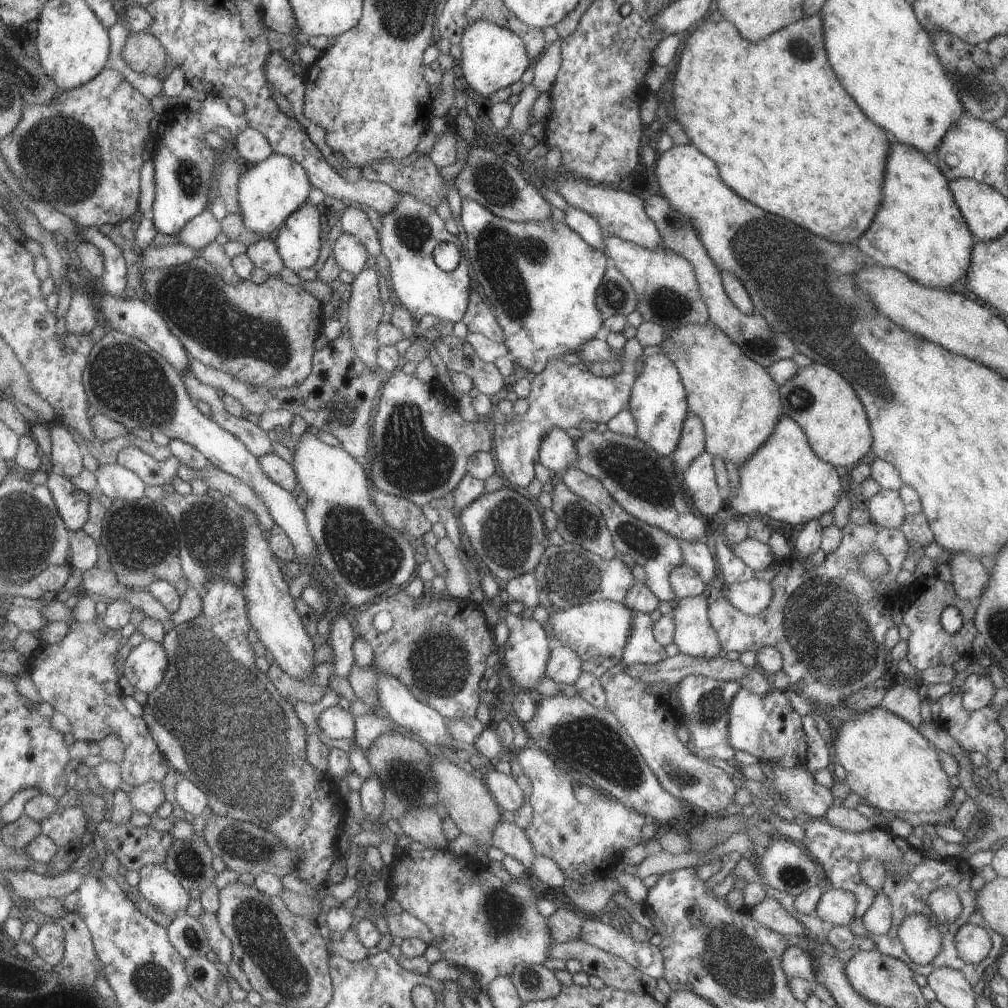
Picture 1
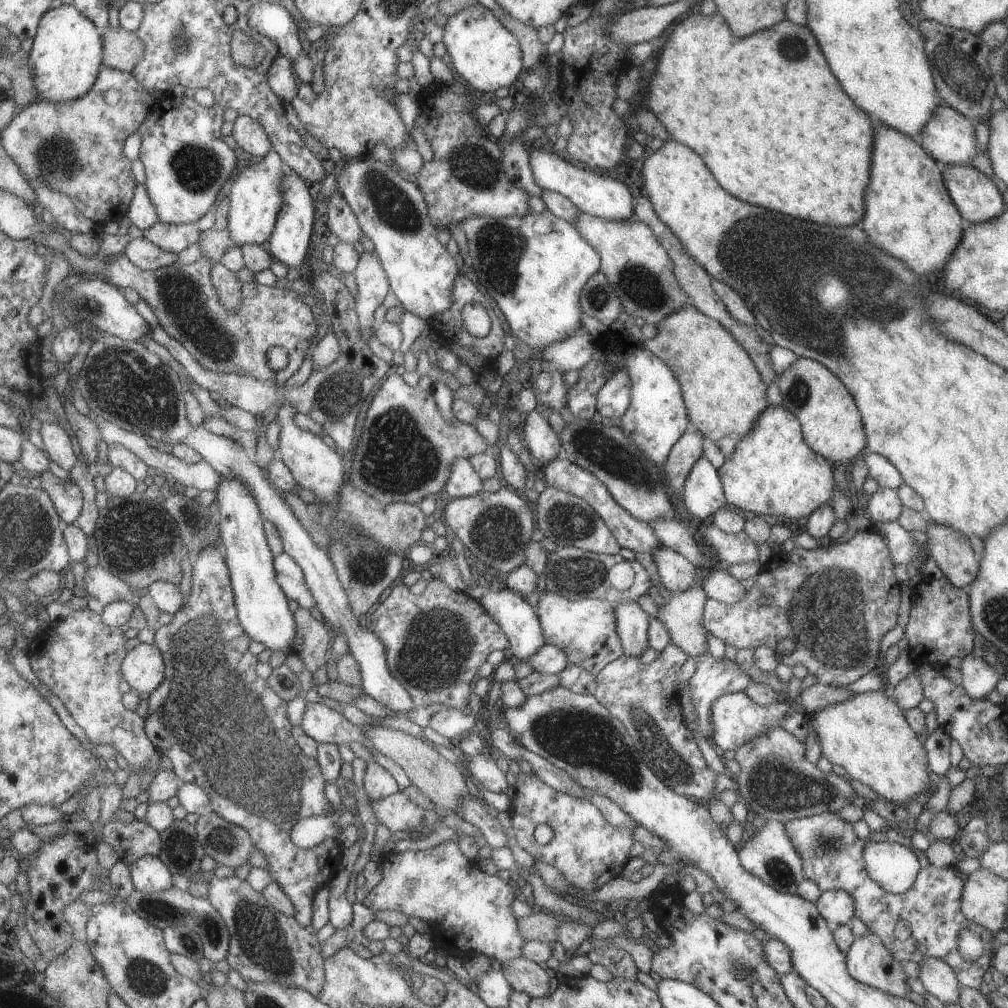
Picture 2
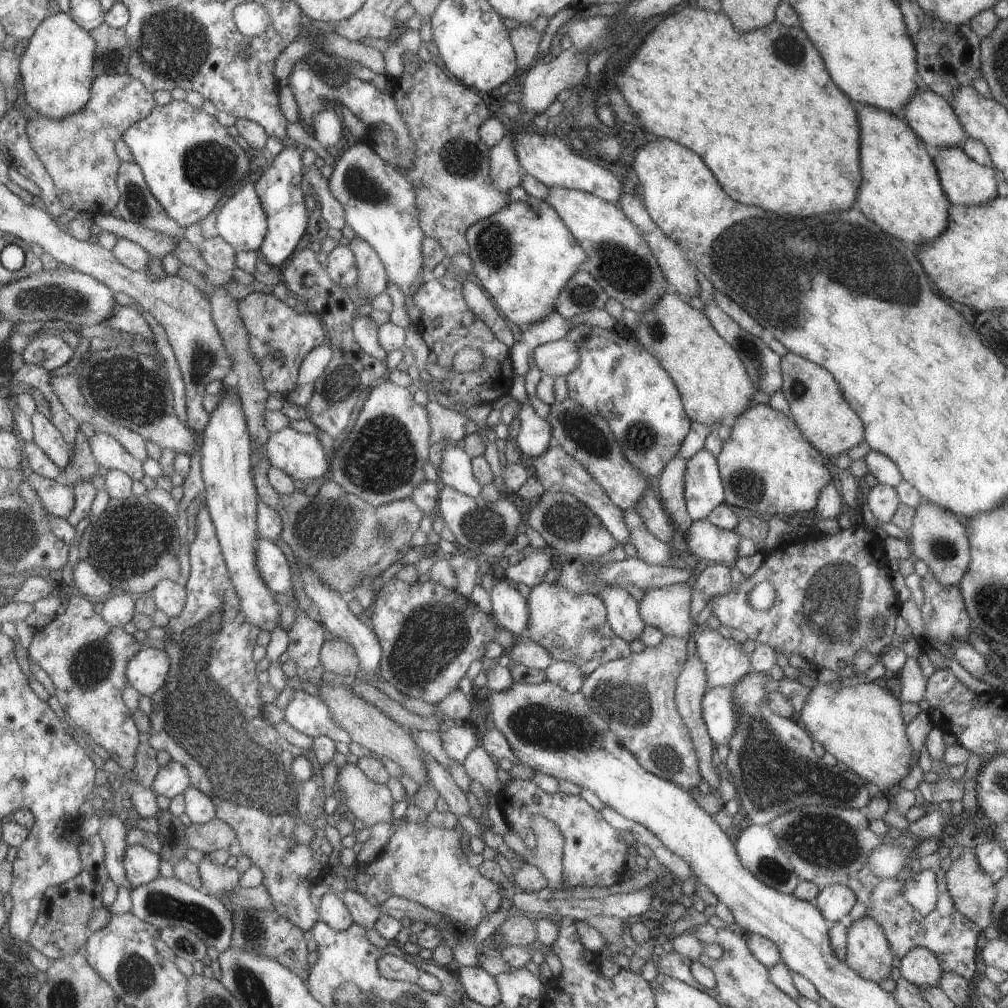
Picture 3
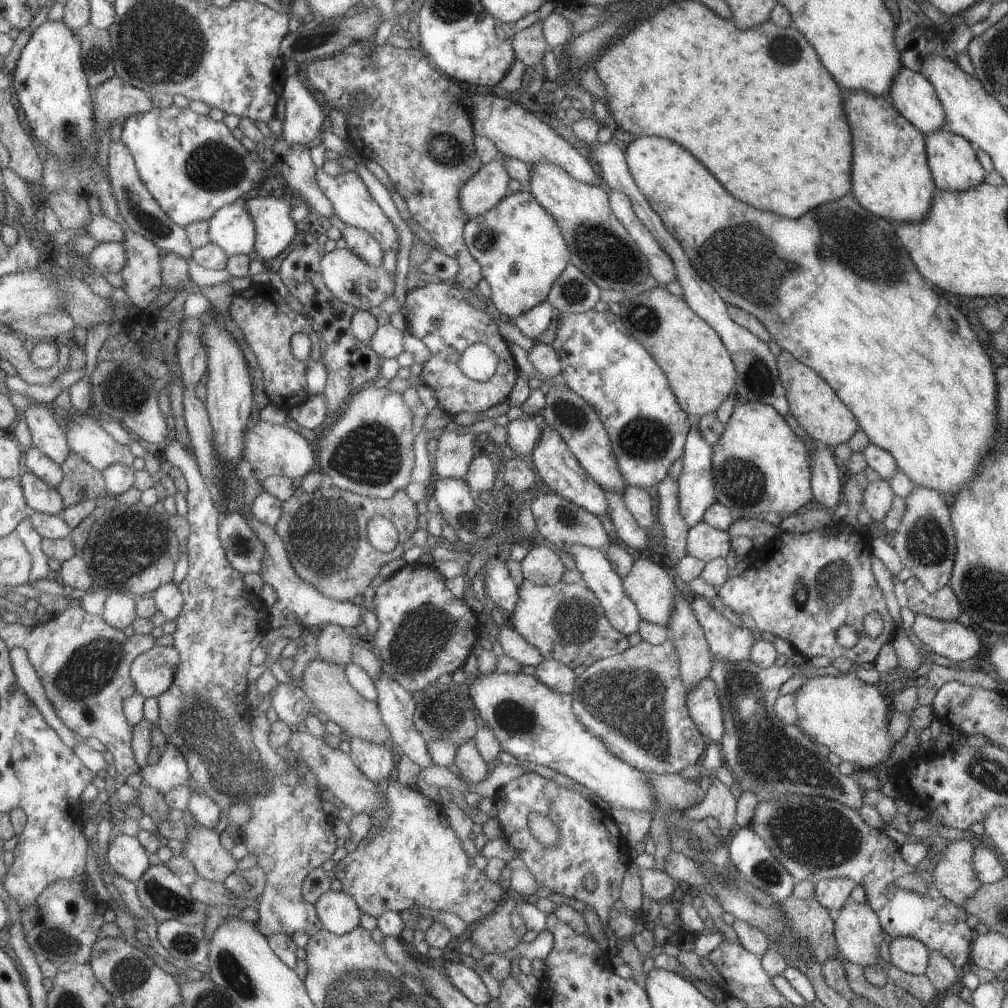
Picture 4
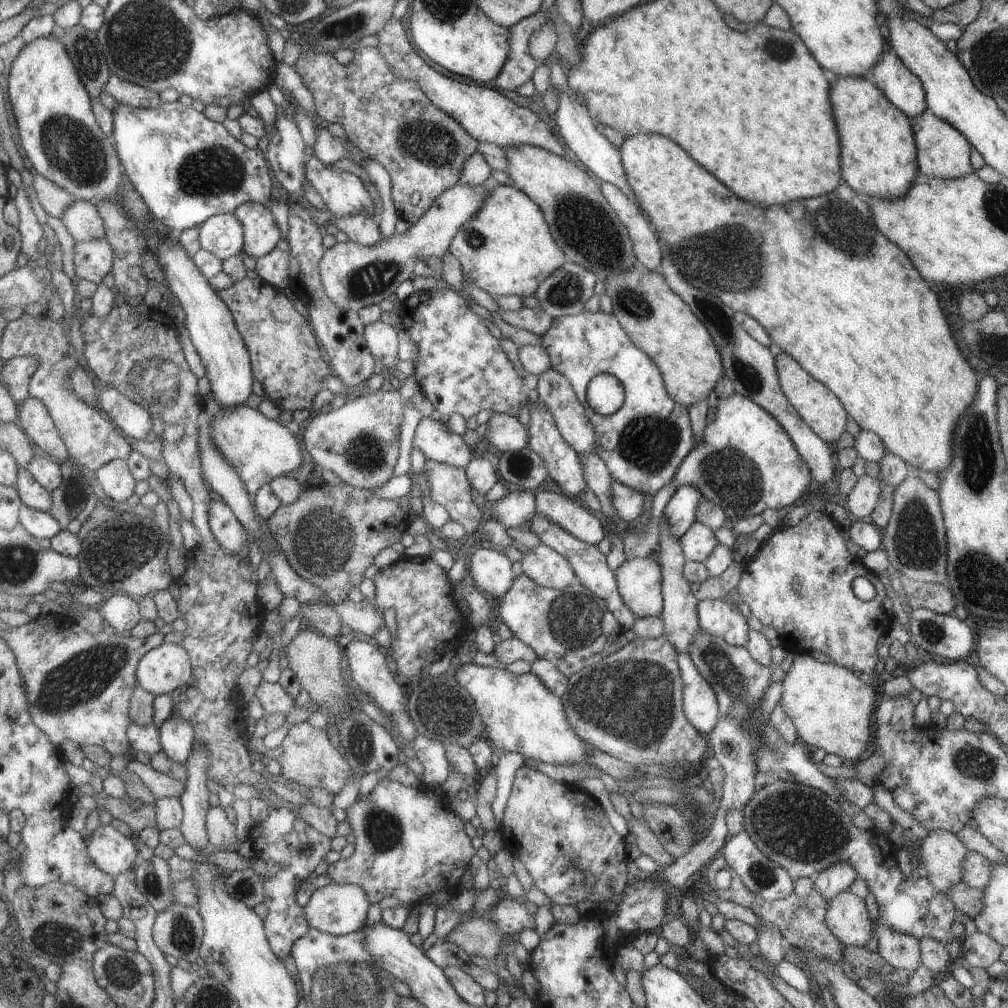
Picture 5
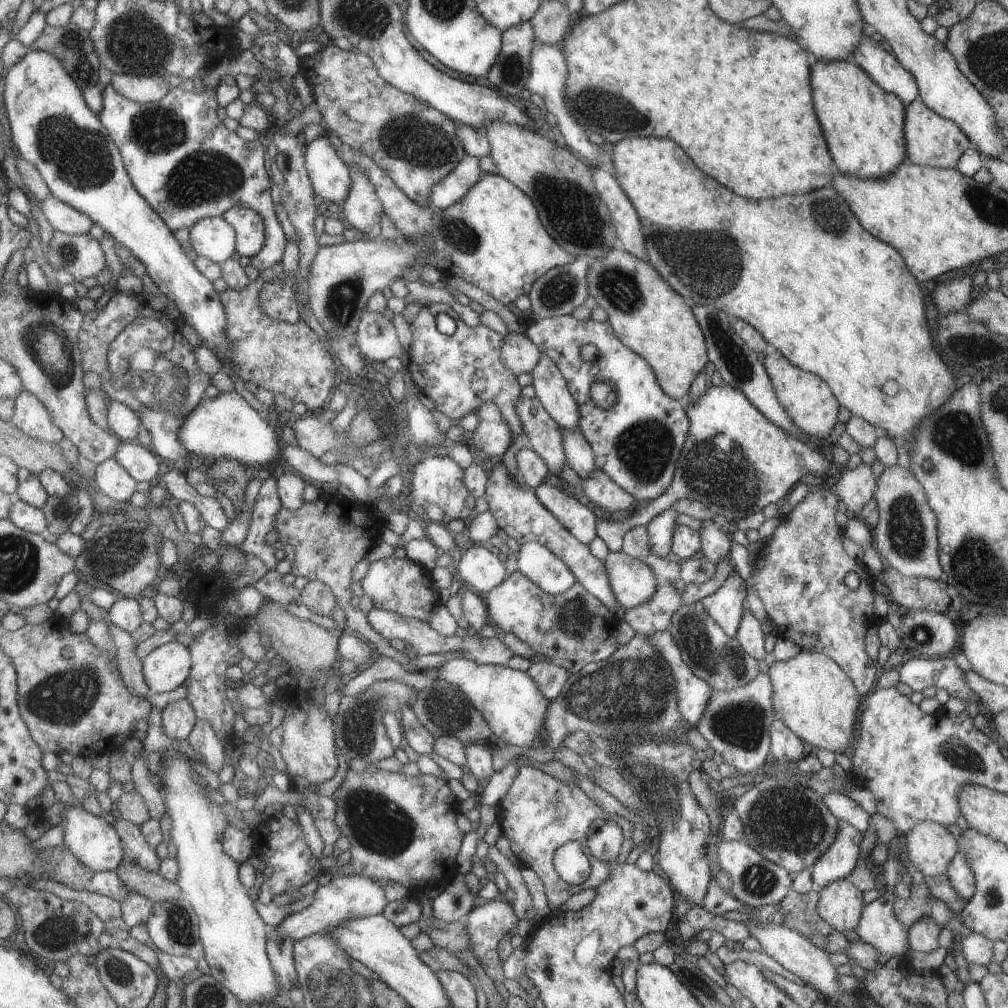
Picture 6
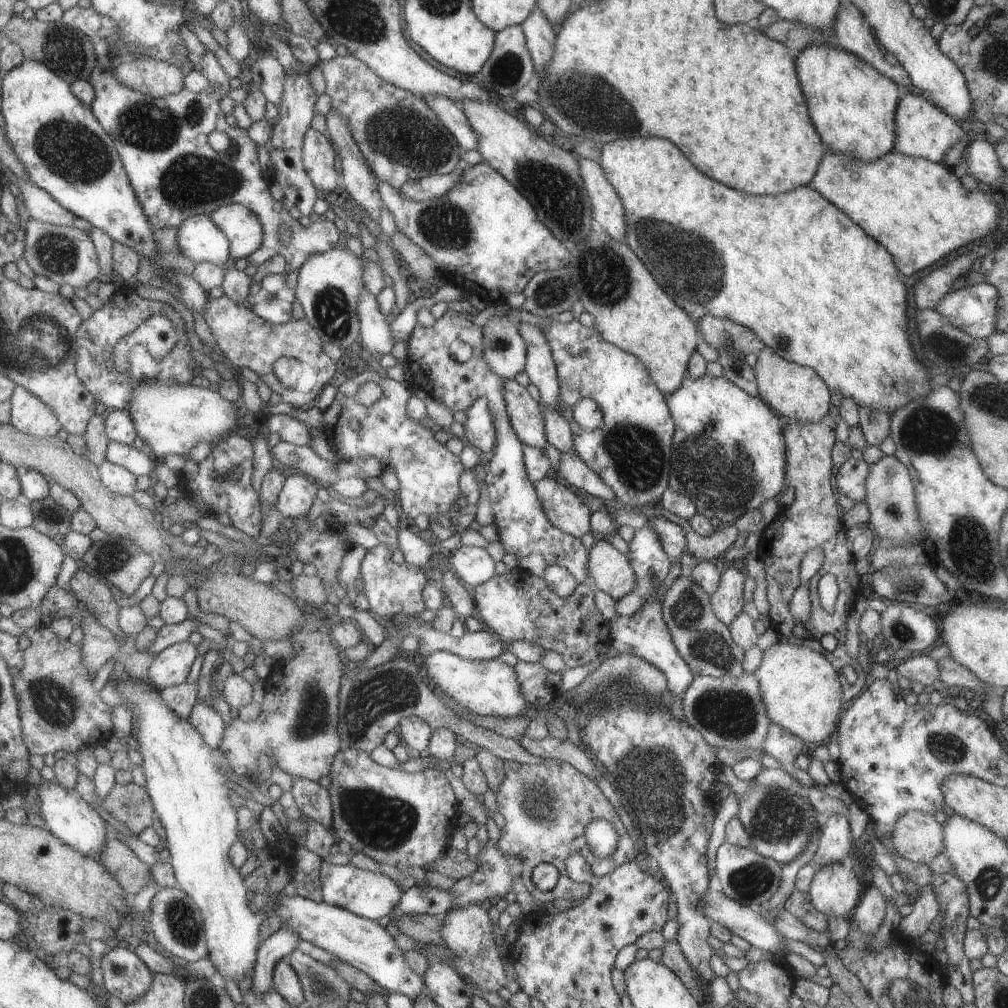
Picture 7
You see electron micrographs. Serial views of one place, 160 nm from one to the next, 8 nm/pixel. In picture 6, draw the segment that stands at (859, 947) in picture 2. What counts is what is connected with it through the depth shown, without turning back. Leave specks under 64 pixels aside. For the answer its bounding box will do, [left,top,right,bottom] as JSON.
[817,878,864,930]

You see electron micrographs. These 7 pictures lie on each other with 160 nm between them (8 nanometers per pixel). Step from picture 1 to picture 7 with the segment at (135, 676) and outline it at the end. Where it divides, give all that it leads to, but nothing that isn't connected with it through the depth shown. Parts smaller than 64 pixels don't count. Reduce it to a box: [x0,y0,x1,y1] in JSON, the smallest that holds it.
[146,641,197,691]

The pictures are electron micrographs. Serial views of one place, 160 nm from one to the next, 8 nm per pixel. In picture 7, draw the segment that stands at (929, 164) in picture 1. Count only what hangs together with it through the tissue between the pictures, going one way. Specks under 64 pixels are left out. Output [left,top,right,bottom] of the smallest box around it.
[794,42,902,162]

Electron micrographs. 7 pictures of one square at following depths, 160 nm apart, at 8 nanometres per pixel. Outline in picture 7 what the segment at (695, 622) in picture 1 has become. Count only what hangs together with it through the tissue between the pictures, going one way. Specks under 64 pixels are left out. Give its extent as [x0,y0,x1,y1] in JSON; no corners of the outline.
[587,541,635,601]

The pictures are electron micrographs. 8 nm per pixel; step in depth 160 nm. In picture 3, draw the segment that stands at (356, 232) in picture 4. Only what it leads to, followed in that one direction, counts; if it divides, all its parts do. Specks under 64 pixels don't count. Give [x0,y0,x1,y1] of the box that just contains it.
[347,235,388,302]

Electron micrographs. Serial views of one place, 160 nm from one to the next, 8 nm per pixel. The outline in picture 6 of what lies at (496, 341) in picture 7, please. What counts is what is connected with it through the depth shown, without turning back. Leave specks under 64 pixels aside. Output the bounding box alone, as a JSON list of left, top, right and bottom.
[499,333,541,376]

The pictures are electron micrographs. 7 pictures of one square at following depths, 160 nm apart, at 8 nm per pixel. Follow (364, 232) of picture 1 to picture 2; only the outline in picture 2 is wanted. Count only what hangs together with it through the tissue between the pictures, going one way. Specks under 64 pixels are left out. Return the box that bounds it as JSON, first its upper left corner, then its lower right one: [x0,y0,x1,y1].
[327,188,362,244]

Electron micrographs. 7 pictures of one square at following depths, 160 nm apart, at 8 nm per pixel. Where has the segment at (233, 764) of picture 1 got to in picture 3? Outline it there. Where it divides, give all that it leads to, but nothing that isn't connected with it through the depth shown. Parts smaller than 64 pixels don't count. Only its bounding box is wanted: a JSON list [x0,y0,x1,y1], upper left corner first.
[148,503,331,930]

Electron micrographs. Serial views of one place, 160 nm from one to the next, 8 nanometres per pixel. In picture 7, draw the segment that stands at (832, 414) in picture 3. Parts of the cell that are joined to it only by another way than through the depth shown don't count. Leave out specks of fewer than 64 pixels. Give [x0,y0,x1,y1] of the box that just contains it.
[752,346,830,422]

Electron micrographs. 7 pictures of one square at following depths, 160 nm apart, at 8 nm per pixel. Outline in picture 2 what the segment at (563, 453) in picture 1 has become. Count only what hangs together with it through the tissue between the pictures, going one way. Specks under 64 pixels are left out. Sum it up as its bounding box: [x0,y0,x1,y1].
[522,409,560,467]

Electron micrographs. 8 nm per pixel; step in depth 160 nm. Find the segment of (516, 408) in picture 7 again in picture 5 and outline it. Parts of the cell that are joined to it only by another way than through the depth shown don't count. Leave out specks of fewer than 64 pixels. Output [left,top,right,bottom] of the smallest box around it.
[526,399,587,499]

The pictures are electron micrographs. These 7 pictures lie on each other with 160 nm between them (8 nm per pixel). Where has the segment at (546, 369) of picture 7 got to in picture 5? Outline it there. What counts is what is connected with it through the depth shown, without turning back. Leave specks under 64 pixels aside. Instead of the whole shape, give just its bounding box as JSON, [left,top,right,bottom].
[535,369,596,455]

